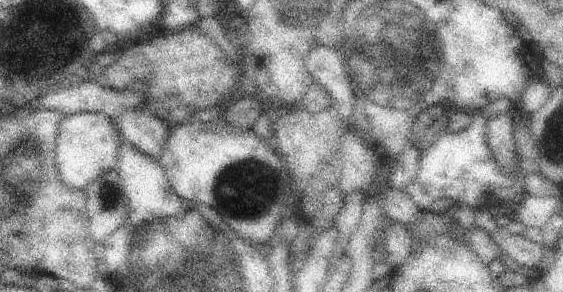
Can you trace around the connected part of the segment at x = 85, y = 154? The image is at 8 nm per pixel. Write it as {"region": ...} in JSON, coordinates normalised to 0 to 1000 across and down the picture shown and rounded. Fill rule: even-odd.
{"region":[[[130,384],[112,390],[105,411],[105,452],[98,473],[98,596],[108,630],[119,644],[147,651],[162,623],[169,623],[176,603],[208,582],[211,555],[211,466],[204,445],[204,425],[183,397],[183,390],[162,390],[162,384]]]}

